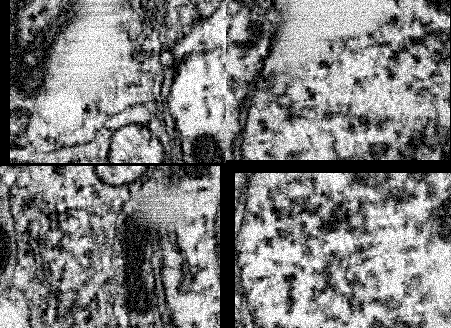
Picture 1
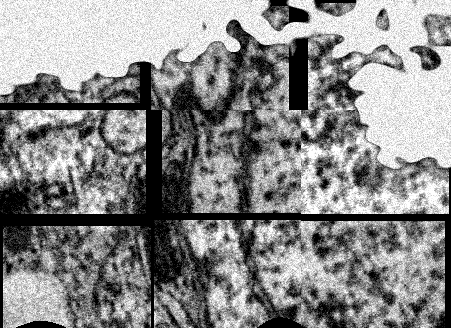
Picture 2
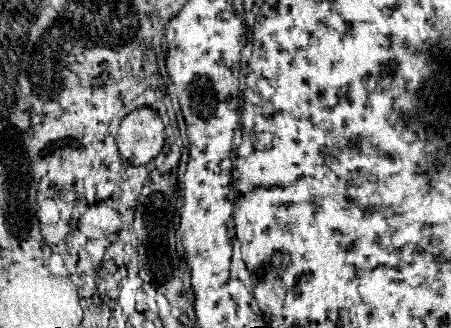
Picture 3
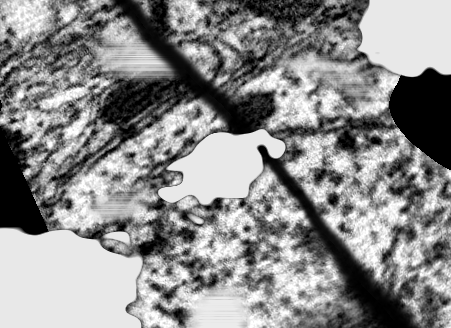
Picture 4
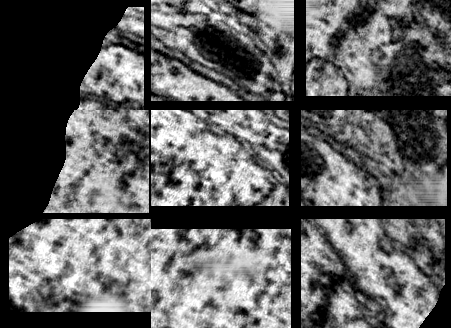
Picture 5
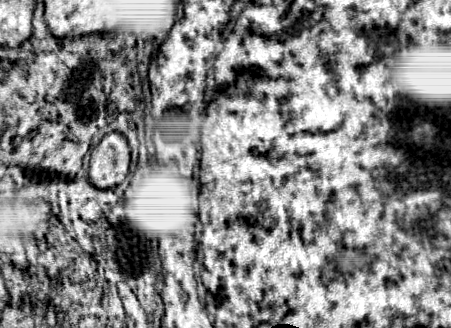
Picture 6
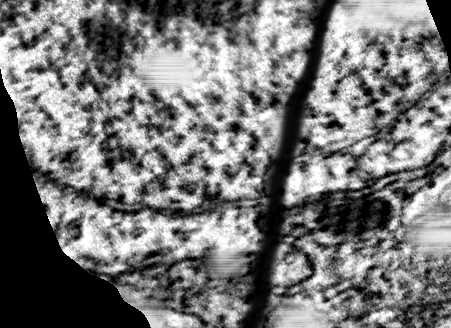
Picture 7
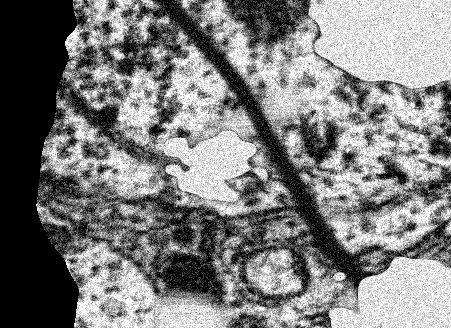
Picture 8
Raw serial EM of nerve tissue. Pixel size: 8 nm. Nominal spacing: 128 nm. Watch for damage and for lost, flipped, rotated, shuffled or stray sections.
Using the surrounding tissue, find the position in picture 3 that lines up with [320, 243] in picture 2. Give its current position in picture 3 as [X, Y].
[331, 244]

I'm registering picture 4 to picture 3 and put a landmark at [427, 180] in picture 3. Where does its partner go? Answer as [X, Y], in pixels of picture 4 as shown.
[314, 310]

